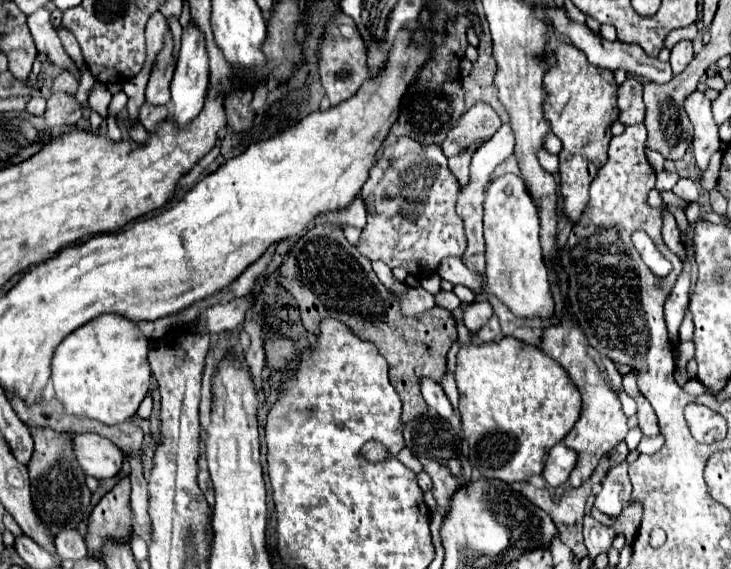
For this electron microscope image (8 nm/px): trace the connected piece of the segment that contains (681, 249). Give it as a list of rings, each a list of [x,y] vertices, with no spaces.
[[[661,206],[661,218],[663,218],[663,242],[667,244],[667,248],[679,258],[683,260],[685,256],[685,246],[681,242],[681,234],[677,230],[677,224],[675,224],[675,218],[673,214],[667,210],[667,206]]]

